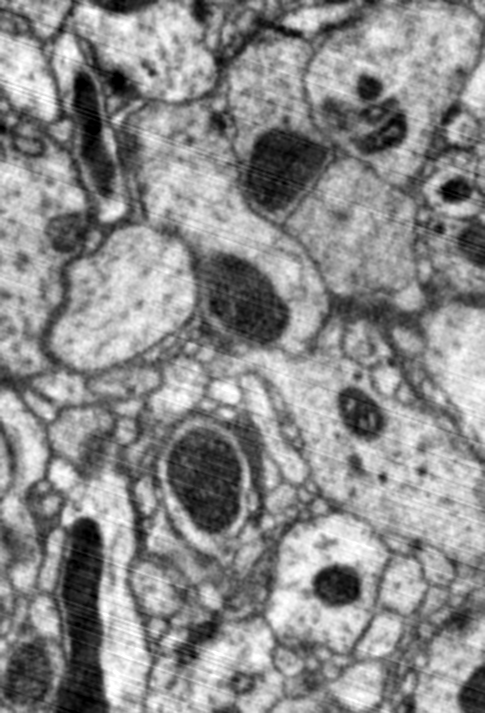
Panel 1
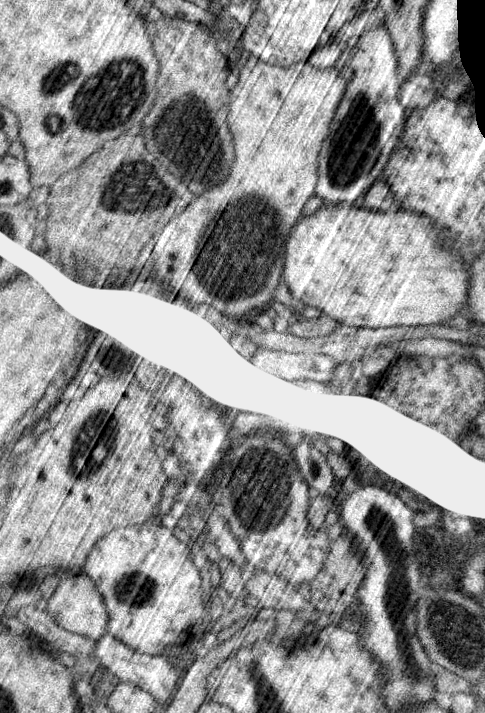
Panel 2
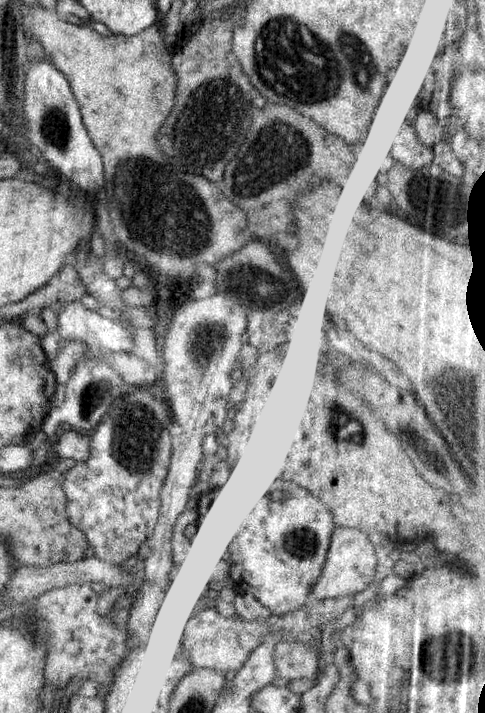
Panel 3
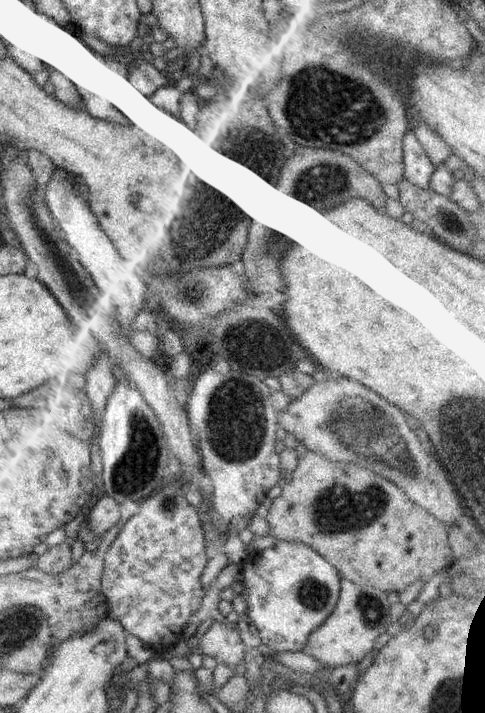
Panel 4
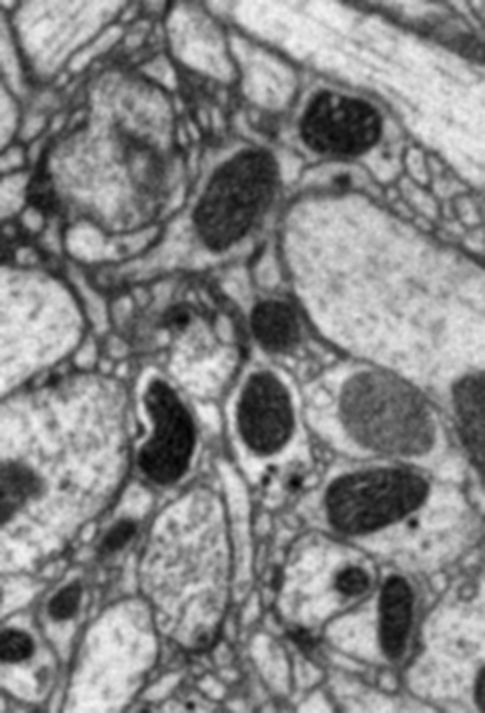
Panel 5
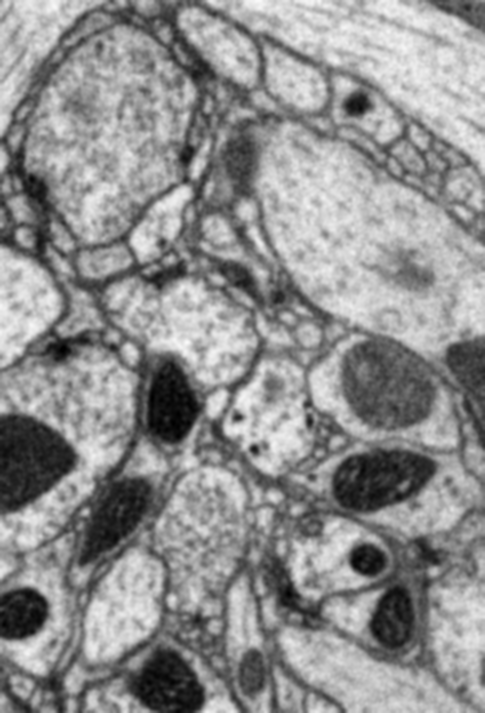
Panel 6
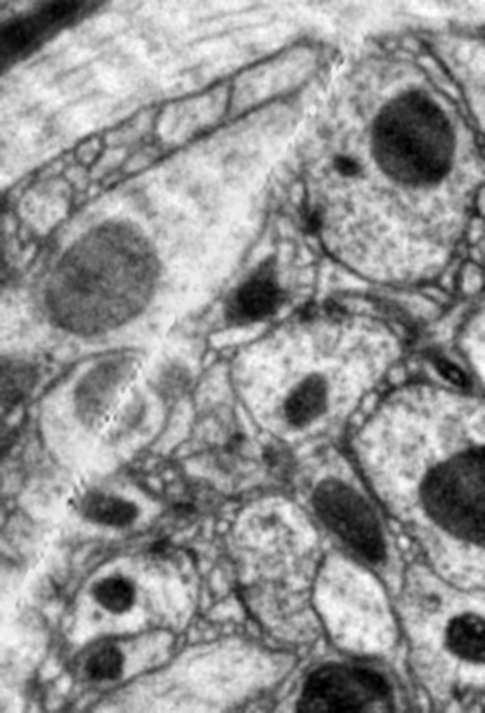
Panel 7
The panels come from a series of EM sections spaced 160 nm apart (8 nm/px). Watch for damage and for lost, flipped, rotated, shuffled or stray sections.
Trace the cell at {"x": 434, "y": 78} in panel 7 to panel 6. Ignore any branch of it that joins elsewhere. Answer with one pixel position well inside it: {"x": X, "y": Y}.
{"x": 97, "y": 20}

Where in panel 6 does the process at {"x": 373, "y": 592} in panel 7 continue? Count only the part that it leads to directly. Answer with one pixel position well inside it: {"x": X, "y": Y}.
{"x": 125, "y": 609}

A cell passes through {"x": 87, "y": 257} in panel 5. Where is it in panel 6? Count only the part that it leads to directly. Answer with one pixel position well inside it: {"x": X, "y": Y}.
{"x": 162, "y": 224}

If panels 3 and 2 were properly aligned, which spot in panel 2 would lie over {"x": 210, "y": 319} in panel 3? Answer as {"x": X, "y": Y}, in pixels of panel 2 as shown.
{"x": 182, "y": 390}

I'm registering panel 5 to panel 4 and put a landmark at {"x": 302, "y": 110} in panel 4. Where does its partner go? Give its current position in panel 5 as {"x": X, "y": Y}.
{"x": 308, "y": 119}

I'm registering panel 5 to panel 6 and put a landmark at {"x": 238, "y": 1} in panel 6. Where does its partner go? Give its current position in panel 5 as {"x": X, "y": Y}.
{"x": 227, "y": 27}

